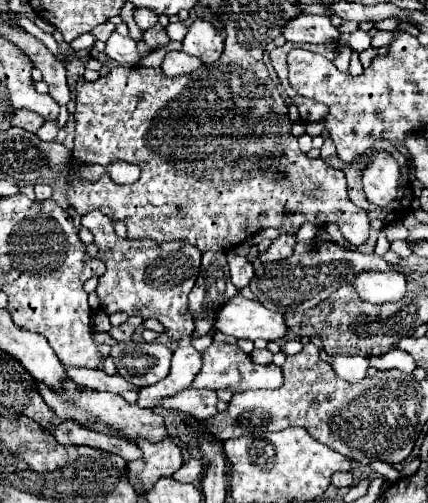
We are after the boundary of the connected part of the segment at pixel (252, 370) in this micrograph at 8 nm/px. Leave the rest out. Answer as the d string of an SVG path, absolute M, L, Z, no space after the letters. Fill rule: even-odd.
M212 342L204 352L202 352L202 370L192 382L194 388L210 388L210 390L220 390L228 388L230 392L244 392L244 390L256 390L256 388L280 388L282 386L282 370L274 364L254 364L248 354L244 354L236 344L228 342Z

